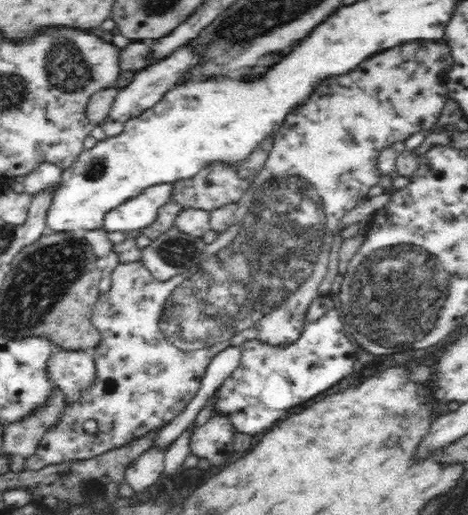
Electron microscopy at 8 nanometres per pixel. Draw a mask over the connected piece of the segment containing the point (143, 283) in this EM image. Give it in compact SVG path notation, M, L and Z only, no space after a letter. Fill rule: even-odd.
M412 39L411 41L400 43L395 47L373 54L362 65L359 65L359 68L351 71L351 74L337 78L328 78L316 88L316 91L311 95L309 102L305 106L297 107L293 111L293 115L289 115L285 119L282 129L272 139L272 148L261 171L259 171L255 179L249 184L249 187L242 193L242 198L238 201L238 208L233 216L233 223L226 230L219 233L213 242L206 244L197 267L191 267L191 271L175 275L175 277L167 281L159 281L151 274L151 270L145 266L143 260L120 261L110 274L112 284L109 291L101 294L99 299L97 299L97 303L95 303L95 307L93 307L93 319L91 320L101 330L101 343L99 343L100 345L97 348L91 350L91 355L94 356L95 364L97 364L97 381L95 381L95 385L89 391L85 391L79 397L78 402L67 403L63 419L51 430L47 431L46 435L43 435L42 443L35 451L35 455L19 459L27 466L27 469L36 470L62 461L92 458L102 454L104 451L119 447L132 439L138 438L153 428L163 428L164 425L167 425L169 421L183 411L187 402L196 394L196 389L200 385L200 379L208 364L208 359L223 348L229 347L229 345L240 347L240 345L243 345L245 341L251 338L261 338L270 345L283 345L283 343L295 341L302 330L303 316L306 309L309 307L311 300L315 299L315 296L318 294L319 287L323 287L321 277L327 272L331 244L334 243L335 235L339 235L338 225L340 219L345 215L346 211L368 200L367 193L369 193L371 187L386 182L376 168L379 152L382 149L391 147L393 143L405 142L405 140L413 134L419 133L419 131L432 131L437 125L441 110L449 99L446 84L439 80L439 75L448 73L449 68L451 68L449 67L451 59L450 49L443 41L433 41L431 43L431 40L419 41L419 39ZM89 419L96 421L96 433L91 434L85 431L83 423Z

